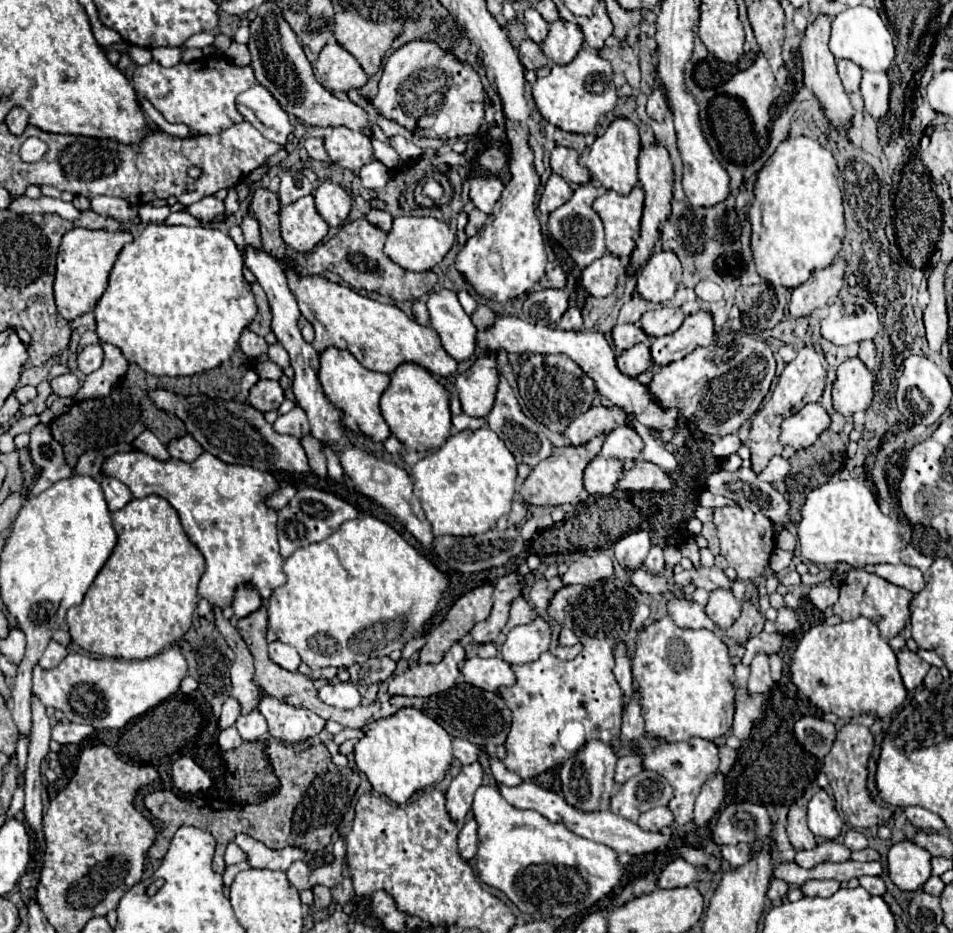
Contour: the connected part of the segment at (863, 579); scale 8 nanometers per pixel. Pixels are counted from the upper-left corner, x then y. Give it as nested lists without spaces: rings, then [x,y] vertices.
[[[850,569],[840,585],[840,599],[834,603],[834,613],[842,621],[850,621],[860,615],[872,619],[878,625],[880,635],[888,641],[904,629],[904,625],[910,617],[910,611],[908,611],[910,599],[912,599],[910,591],[906,591],[904,587],[898,587],[894,583],[888,583],[886,579],[878,577],[876,573],[868,573],[864,569]]]

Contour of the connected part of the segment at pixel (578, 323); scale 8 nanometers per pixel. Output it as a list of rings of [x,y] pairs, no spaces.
[[[570,307],[556,325],[562,331],[582,331],[582,314],[578,307]]]

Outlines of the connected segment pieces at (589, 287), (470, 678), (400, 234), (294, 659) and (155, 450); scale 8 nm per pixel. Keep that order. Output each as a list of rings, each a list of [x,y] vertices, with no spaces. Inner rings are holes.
[[[606,253],[582,271],[581,285],[592,297],[608,297],[614,293],[620,273],[620,259]]]
[[[500,657],[466,659],[462,665],[462,677],[466,683],[484,691],[496,691],[502,685],[514,683],[514,673],[510,671],[510,665]]]
[[[396,217],[384,245],[384,253],[406,271],[430,271],[438,265],[450,251],[456,235],[450,231],[448,223],[436,217]]]
[[[280,641],[270,643],[268,645],[268,653],[270,653],[270,659],[276,665],[280,665],[280,667],[284,667],[288,671],[298,671],[298,667],[302,663],[298,651],[292,645],[286,645],[286,643],[280,643]]]
[[[144,431],[142,435],[138,435],[132,445],[134,445],[136,449],[140,449],[140,451],[144,451],[144,453],[156,457],[156,459],[160,459],[160,461],[168,461],[168,459],[170,459],[166,447],[158,441],[158,437],[156,437],[152,431]]]

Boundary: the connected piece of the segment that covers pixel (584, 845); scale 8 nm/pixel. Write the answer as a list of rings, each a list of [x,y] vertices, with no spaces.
[[[494,785],[478,787],[472,805],[474,821],[478,825],[478,853],[476,853],[476,871],[482,883],[502,891],[522,913],[540,917],[570,917],[588,907],[598,899],[608,895],[624,873],[624,867],[618,865],[616,853],[602,843],[594,843],[572,833],[564,823],[552,823],[538,811],[522,811],[512,807]]]

